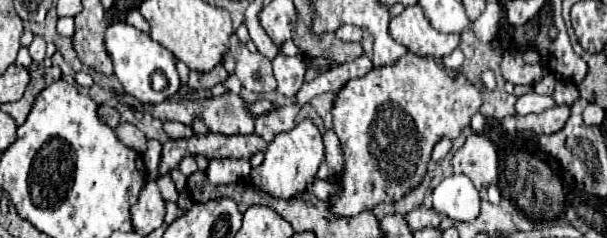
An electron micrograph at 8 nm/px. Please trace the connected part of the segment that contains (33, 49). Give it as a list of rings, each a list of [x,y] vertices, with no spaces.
[[[43,36],[33,38],[33,42],[29,46],[29,52],[31,52],[33,62],[43,62],[45,60],[45,40],[43,40]]]

